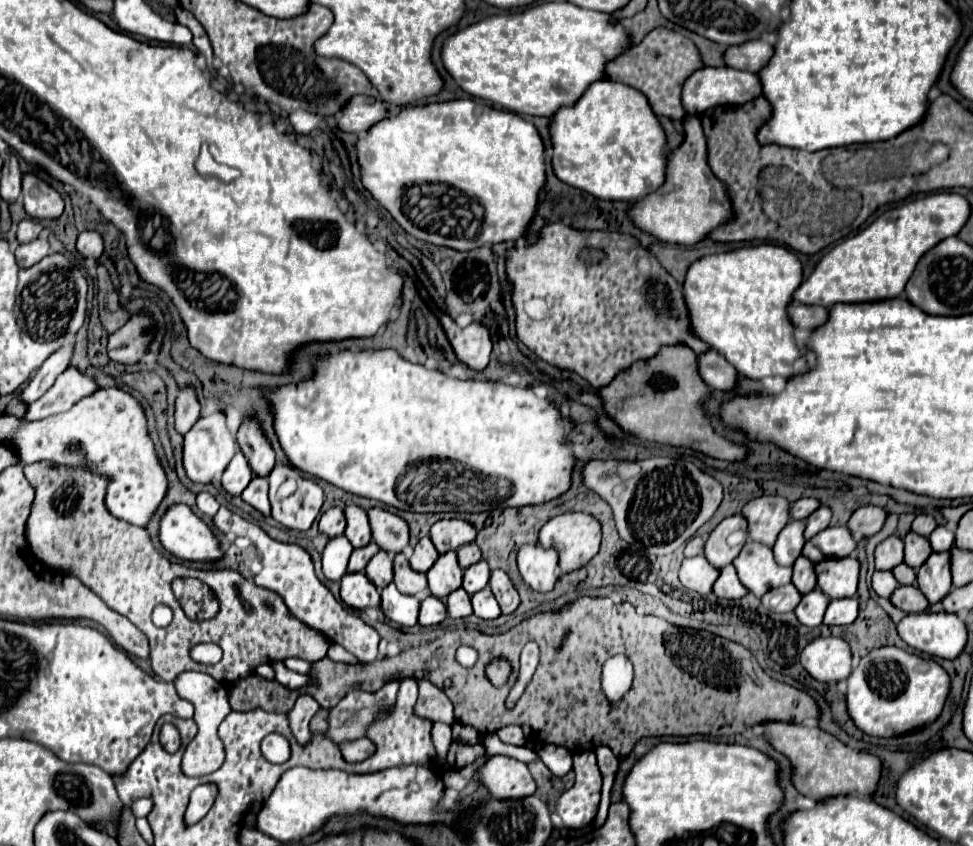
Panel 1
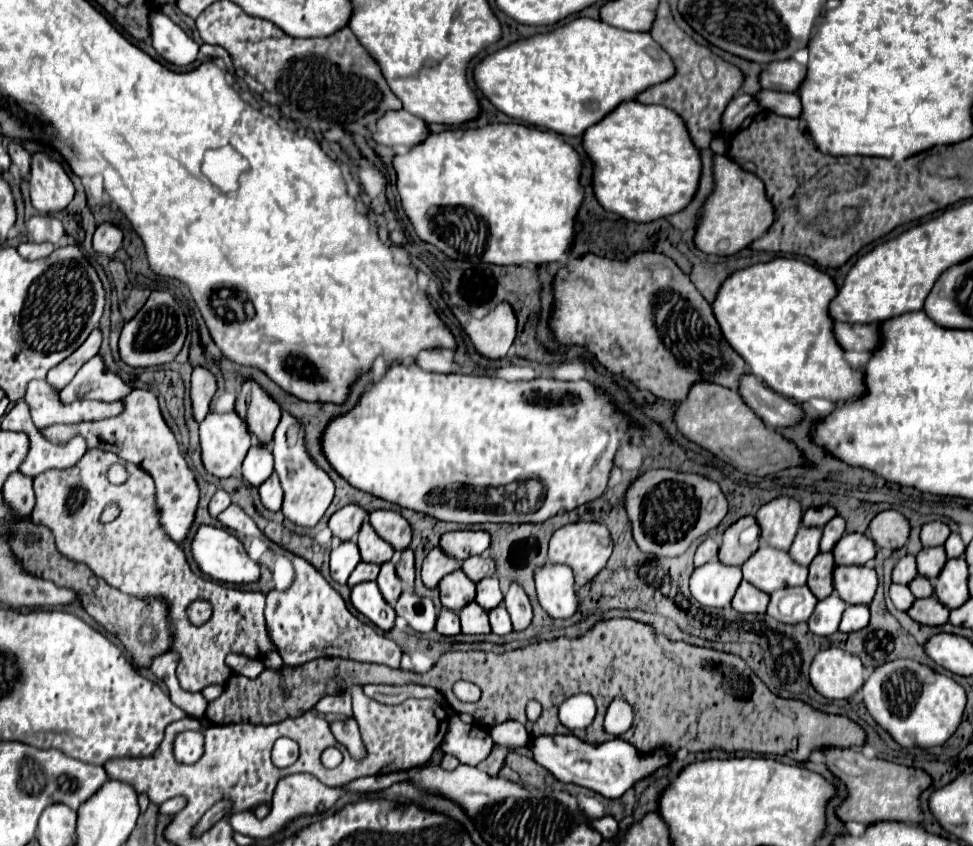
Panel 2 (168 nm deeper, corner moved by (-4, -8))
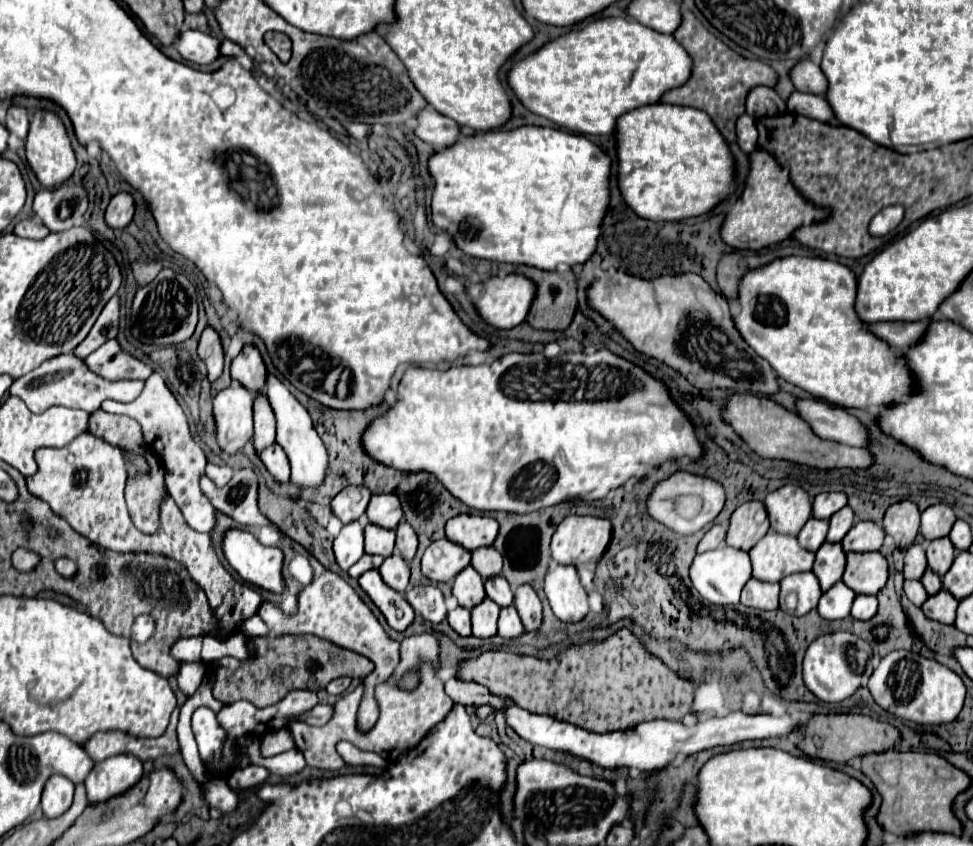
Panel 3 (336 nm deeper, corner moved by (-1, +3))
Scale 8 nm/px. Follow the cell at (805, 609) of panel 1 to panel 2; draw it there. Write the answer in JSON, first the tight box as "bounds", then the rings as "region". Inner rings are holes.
{"bounds":[808,592,844,636],"region":[[[832,592],[828,598],[820,600],[808,620],[808,628],[810,632],[814,632],[816,636],[830,636],[838,630],[840,624],[840,616],[844,612],[844,602],[836,596],[836,592]]]}

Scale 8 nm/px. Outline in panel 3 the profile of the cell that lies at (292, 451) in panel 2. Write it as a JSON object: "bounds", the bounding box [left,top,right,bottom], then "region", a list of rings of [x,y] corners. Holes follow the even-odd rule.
{"bounds":[265,373,327,487],"region":[[[267,373],[265,381],[267,397],[273,405],[275,417],[277,417],[277,443],[285,449],[289,461],[291,461],[291,481],[301,487],[315,487],[323,481],[325,469],[327,469],[327,451],[323,441],[319,439],[317,431],[313,429],[311,417],[307,409],[293,397],[293,393],[271,373]]]}

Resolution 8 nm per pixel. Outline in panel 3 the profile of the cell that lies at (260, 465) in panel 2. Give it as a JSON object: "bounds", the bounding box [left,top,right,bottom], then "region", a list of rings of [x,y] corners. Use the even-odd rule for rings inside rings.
{"bounds":[253,391,275,453],"region":[[[263,391],[253,395],[253,413],[255,413],[253,441],[255,441],[255,449],[261,453],[265,445],[271,445],[275,441],[275,413]]]}

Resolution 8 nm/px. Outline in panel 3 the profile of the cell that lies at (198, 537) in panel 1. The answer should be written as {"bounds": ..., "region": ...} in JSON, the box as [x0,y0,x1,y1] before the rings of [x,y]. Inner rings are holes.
{"bounds":[223,529,283,593],"region":[[[231,529],[225,533],[223,551],[233,569],[249,583],[273,591],[283,593],[283,551],[275,547],[261,545],[251,533],[241,529]]]}

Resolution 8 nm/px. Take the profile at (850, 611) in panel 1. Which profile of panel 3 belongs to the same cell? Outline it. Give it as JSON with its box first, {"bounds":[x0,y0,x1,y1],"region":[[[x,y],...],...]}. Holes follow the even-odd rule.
{"bounds":[851,595,879,621],"region":[[[857,595],[855,603],[853,603],[853,609],[851,609],[851,617],[867,621],[869,617],[873,617],[877,613],[877,607],[879,607],[877,597],[873,597],[873,595]]]}

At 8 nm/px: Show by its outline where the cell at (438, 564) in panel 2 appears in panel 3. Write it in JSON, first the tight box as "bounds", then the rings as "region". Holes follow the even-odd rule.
{"bounds":[421,539,471,583],"region":[[[439,539],[433,541],[433,545],[429,545],[429,549],[425,551],[421,571],[427,579],[435,583],[447,583],[453,581],[455,575],[469,565],[471,565],[471,551],[463,549],[457,543],[451,543],[449,539]]]}

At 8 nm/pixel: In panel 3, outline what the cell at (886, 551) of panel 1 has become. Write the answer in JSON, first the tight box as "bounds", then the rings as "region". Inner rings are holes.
{"bounds":[903,545,927,579],"region":[[[911,545],[905,551],[905,569],[903,575],[905,579],[921,579],[927,569],[927,555],[925,555],[925,545]]]}

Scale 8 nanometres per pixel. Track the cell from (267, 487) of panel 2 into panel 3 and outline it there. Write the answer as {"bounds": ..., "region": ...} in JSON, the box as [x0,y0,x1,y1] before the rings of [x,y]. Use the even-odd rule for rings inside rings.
{"bounds":[261,443,291,483],"region":[[[277,443],[269,445],[265,449],[265,453],[261,453],[261,459],[263,459],[265,467],[269,469],[269,473],[275,477],[275,481],[279,481],[279,483],[289,481],[289,469],[291,467],[289,467],[289,459],[287,459],[281,445],[277,445]]]}

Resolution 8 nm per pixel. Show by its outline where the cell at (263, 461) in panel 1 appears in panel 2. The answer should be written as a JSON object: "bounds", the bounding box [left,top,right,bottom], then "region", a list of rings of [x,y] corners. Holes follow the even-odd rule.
{"bounds":[236,380,282,446],"region":[[[246,380],[240,398],[236,400],[236,410],[246,420],[248,432],[256,436],[262,446],[268,446],[282,418],[280,406],[256,382]]]}

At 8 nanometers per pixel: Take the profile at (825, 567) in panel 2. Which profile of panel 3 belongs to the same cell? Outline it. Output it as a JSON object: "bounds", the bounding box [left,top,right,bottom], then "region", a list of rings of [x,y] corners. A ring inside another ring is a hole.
{"bounds":[813,541,845,591],"region":[[[825,541],[817,551],[817,559],[813,565],[813,573],[817,575],[821,589],[827,591],[831,585],[835,585],[841,579],[843,571],[845,571],[845,551],[841,543]]]}

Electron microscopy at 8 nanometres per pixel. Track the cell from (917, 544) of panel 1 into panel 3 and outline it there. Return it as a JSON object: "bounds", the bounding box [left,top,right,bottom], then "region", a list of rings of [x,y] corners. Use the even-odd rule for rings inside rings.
{"bounds":[927,537,955,577],"region":[[[949,537],[929,543],[929,547],[927,547],[929,569],[935,571],[939,577],[943,577],[949,571],[949,567],[953,565],[953,559],[955,559],[955,547]]]}

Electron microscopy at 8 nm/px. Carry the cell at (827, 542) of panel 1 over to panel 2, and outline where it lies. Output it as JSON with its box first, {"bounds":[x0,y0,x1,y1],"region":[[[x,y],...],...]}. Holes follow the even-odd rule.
{"bounds":[832,534,876,564],"region":[[[844,534],[832,548],[834,564],[868,564],[876,556],[876,546],[866,534]]]}

